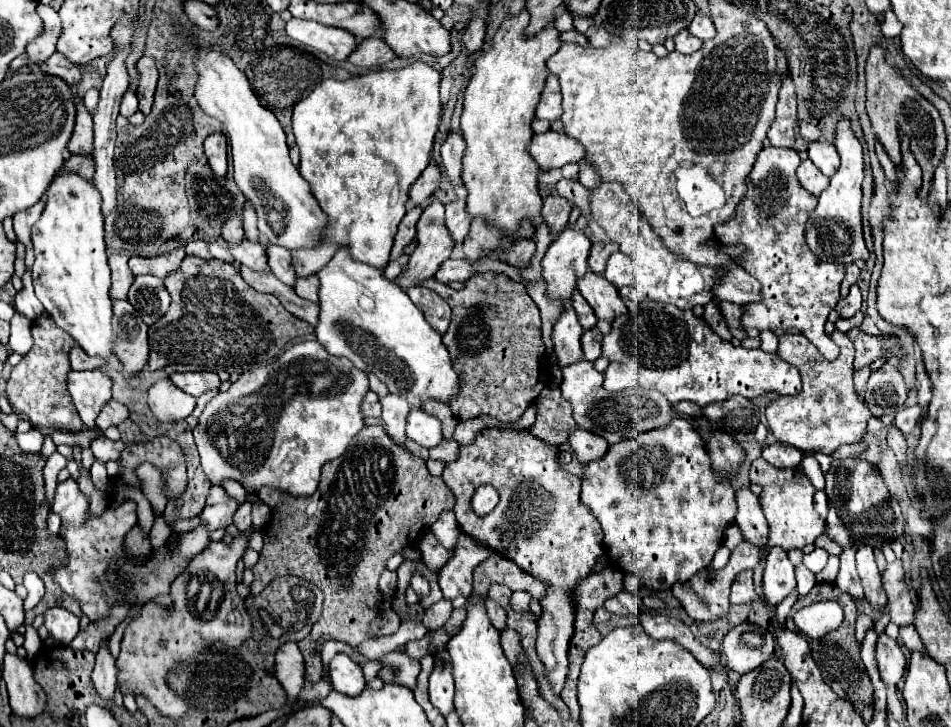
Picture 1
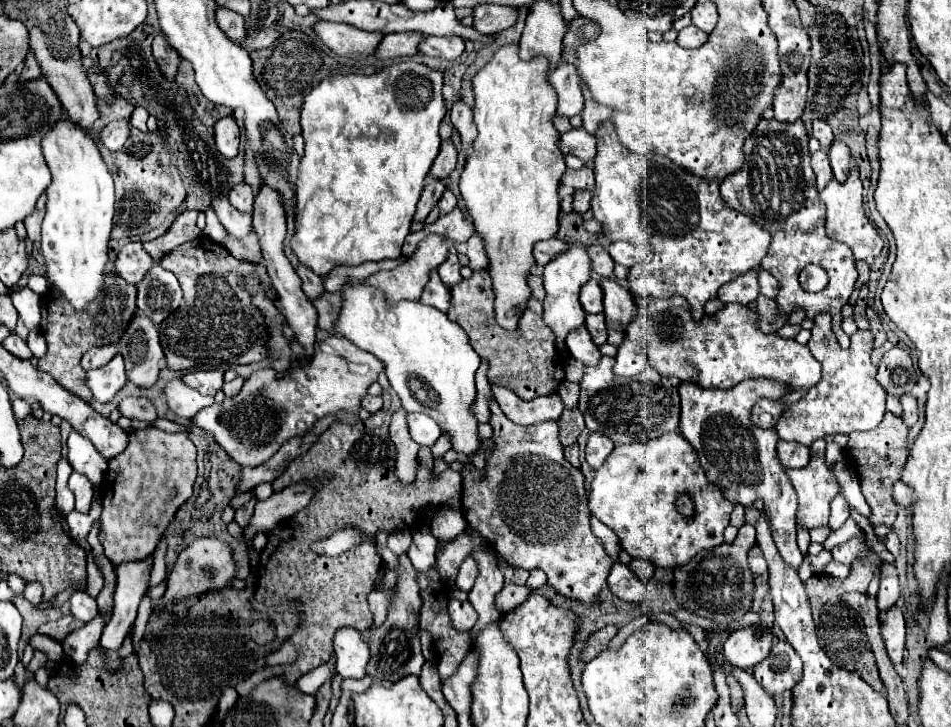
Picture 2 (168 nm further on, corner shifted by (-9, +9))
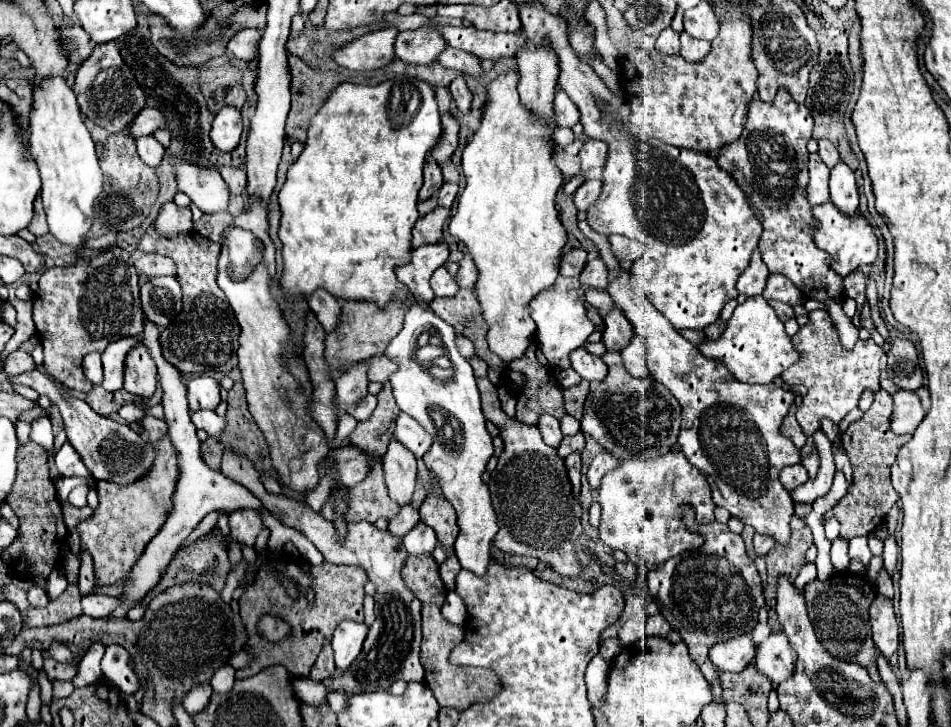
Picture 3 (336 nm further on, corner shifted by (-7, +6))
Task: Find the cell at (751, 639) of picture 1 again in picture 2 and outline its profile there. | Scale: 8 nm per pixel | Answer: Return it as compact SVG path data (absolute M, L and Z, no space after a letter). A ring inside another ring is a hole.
M749 625L733 631L723 645L725 659L739 669L751 669L753 665L761 663L771 647L773 647L773 633L765 625Z

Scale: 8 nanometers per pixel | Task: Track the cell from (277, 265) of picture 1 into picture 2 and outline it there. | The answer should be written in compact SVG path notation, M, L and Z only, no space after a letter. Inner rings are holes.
M299 263L297 267L297 275L301 277L301 283L303 283L303 291L309 299L315 299L323 293L323 285L321 285L321 277L315 275L309 267L305 267L303 263Z

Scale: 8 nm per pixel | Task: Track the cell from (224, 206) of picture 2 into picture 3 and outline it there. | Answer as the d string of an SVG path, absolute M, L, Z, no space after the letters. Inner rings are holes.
M173 158L173 172L177 180L177 190L185 192L191 202L197 204L203 212L221 212L227 210L229 190L225 180L215 168L195 166L187 160Z

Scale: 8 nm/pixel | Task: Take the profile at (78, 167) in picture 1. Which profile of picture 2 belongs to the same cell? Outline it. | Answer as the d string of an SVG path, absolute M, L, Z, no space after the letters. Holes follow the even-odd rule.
M129 119L111 121L111 123L105 125L105 127L101 129L101 133L99 133L99 141L101 141L109 151L121 149L127 137L129 137Z

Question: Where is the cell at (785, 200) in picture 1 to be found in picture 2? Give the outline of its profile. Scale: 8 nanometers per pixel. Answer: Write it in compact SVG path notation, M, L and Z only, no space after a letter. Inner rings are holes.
M775 119L759 121L755 133L745 141L745 165L721 183L721 197L727 207L749 215L771 233L771 247L761 267L779 281L779 295L775 297L779 315L789 317L797 307L805 311L807 319L829 313L839 345L849 349L849 337L841 331L839 323L841 307L847 303L857 281L857 267L851 249L825 235L825 209L819 201L815 175L811 177L807 141L809 137L801 119L795 123L779 123ZM809 263L821 265L829 275L829 285L819 293L805 293L797 283L801 269Z

